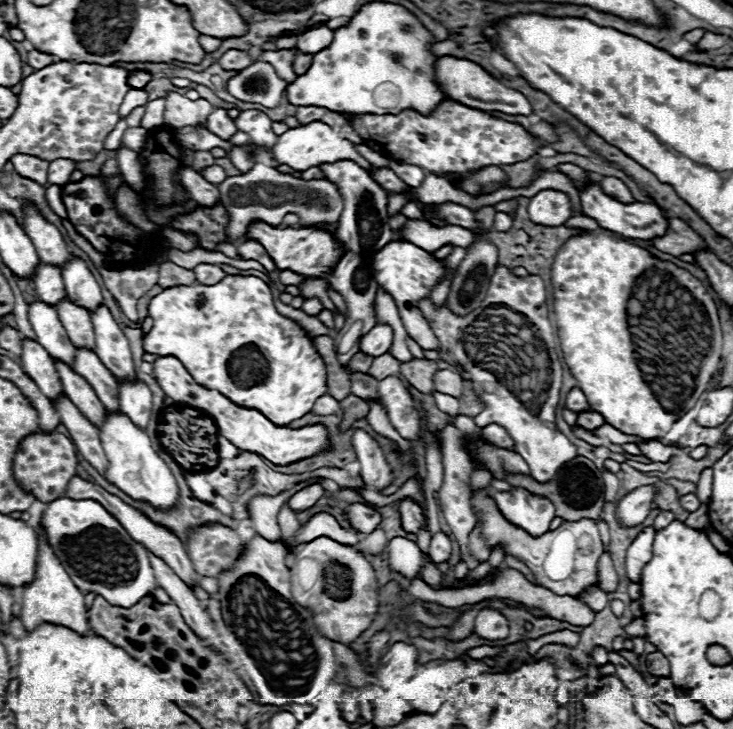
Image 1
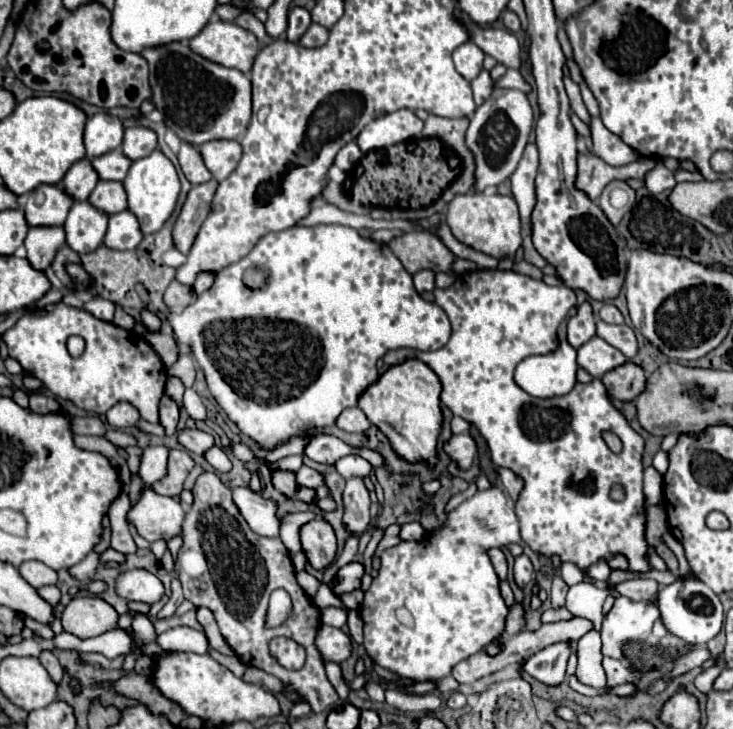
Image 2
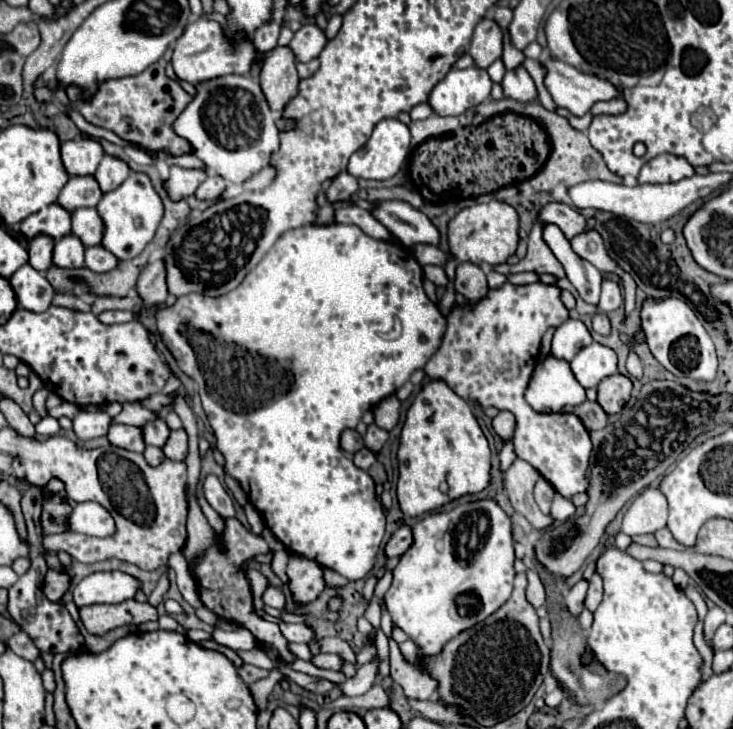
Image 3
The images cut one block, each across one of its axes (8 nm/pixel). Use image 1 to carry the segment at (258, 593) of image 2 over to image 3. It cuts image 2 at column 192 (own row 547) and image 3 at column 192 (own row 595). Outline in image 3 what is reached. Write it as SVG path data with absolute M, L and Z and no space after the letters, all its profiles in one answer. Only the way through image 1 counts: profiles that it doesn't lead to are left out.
M226 518L224 520L224 530L220 534L214 534L212 544L198 556L192 558L190 562L190 576L196 580L198 584L198 594L202 604L212 610L220 620L226 622L234 622L246 630L252 632L252 636L256 638L256 642L260 644L270 644L278 650L280 660L284 662L294 662L296 656L290 652L286 638L282 638L280 626L276 622L268 622L262 616L256 614L254 610L254 600L252 600L252 590L250 590L250 578L246 576L246 568L244 564L258 556L258 554L266 554L270 548L266 544L264 538L256 536L254 532L246 530L236 518Z

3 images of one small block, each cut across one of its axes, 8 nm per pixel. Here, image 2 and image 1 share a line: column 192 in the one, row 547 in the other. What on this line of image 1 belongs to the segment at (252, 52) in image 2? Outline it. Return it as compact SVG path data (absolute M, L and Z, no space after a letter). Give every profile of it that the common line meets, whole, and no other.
M38 526L36 534L38 534L36 574L34 574L34 580L24 586L20 620L22 620L22 624L24 624L24 628L28 632L34 630L42 622L52 622L52 624L62 624L66 628L72 628L78 634L86 634L86 630L88 630L88 614L86 614L86 606L84 606L84 594L72 584L72 580L66 574L64 566L60 564L58 556L54 554L50 544L46 542L46 534L44 534L42 526Z

